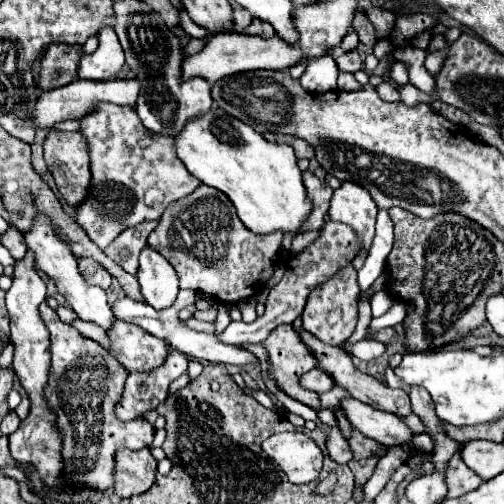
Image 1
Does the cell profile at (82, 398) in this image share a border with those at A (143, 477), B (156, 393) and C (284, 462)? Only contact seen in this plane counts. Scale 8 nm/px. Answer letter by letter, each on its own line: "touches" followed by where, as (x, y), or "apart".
A: touches (113, 461)
B: touches (118, 400)
C: apart

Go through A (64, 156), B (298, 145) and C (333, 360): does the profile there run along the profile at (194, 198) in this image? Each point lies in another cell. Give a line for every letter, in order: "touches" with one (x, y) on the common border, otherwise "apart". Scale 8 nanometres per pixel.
A: apart
B: apart
C: apart

